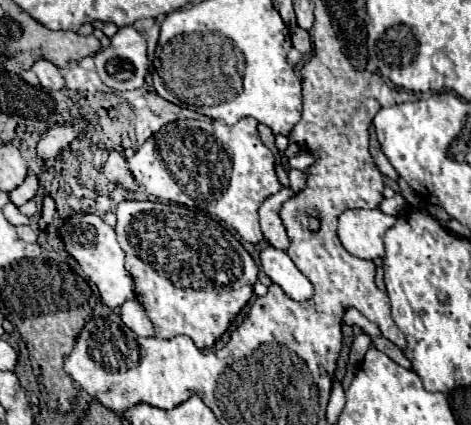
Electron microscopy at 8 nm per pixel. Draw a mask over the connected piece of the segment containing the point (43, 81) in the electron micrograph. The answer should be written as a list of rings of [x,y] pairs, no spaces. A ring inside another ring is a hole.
[[[37,60],[35,64],[33,64],[33,72],[37,74],[37,78],[39,78],[39,84],[45,88],[45,90],[61,90],[63,86],[65,86],[65,78],[61,76],[61,72],[59,72],[59,68],[57,66],[53,66],[51,62],[47,62],[47,60]]]

